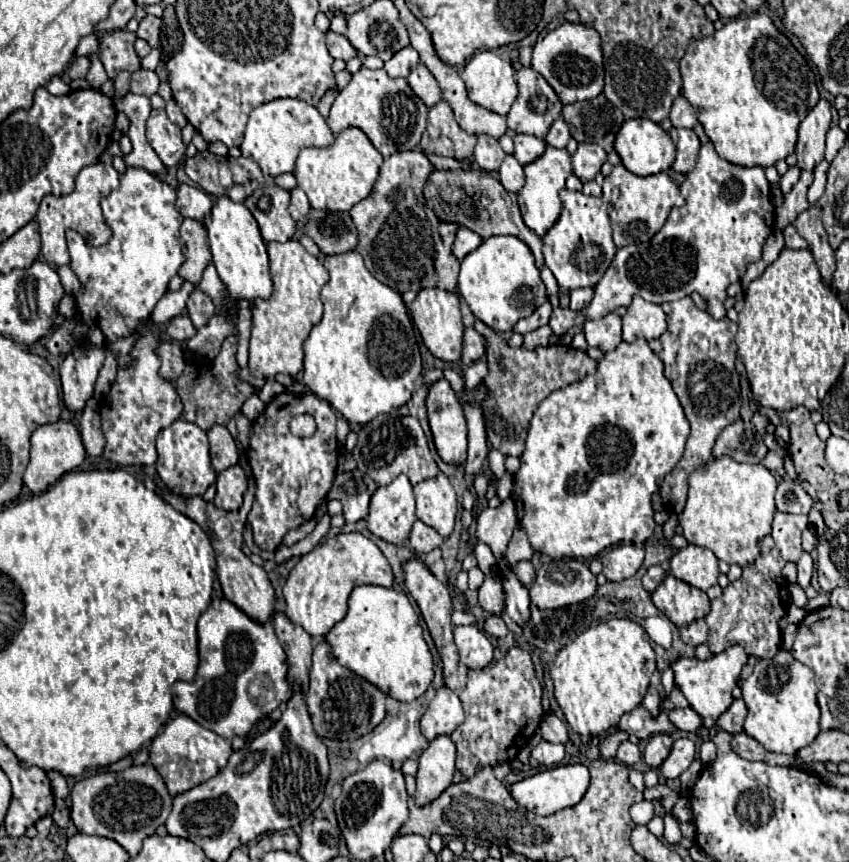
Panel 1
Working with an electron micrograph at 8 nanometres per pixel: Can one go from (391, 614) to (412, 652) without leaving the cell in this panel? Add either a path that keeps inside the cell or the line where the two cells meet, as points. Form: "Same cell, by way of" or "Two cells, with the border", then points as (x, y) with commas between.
Same cell, by way of (397, 633)

